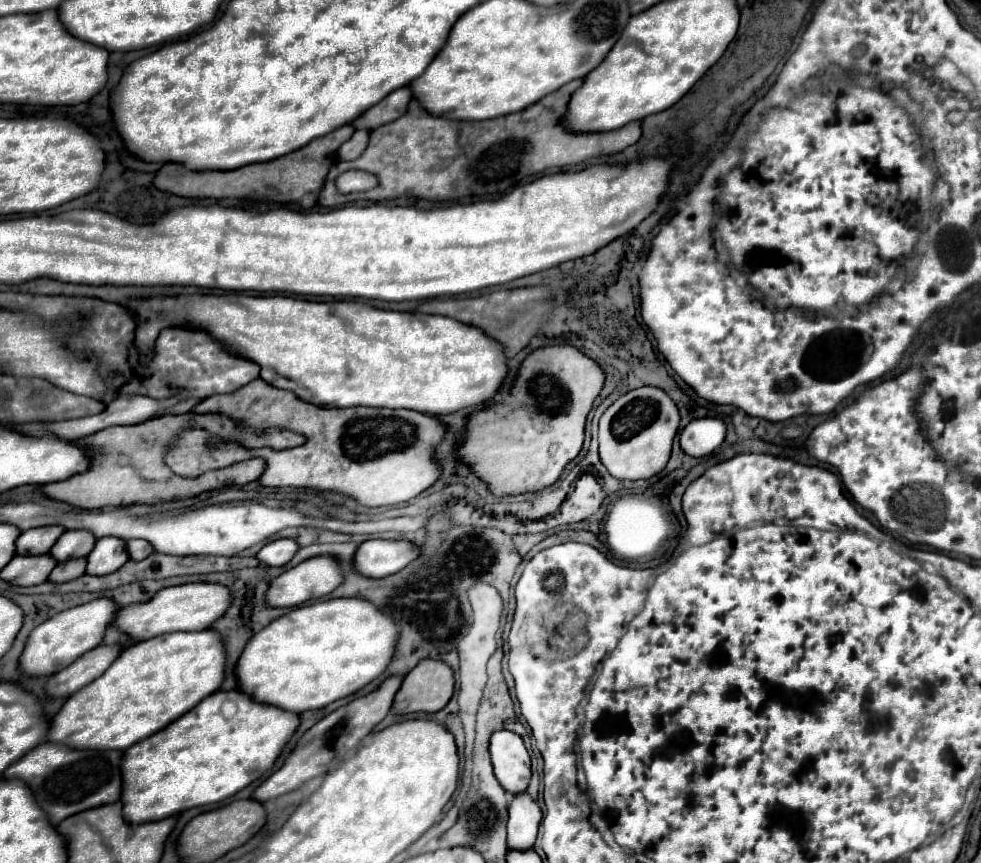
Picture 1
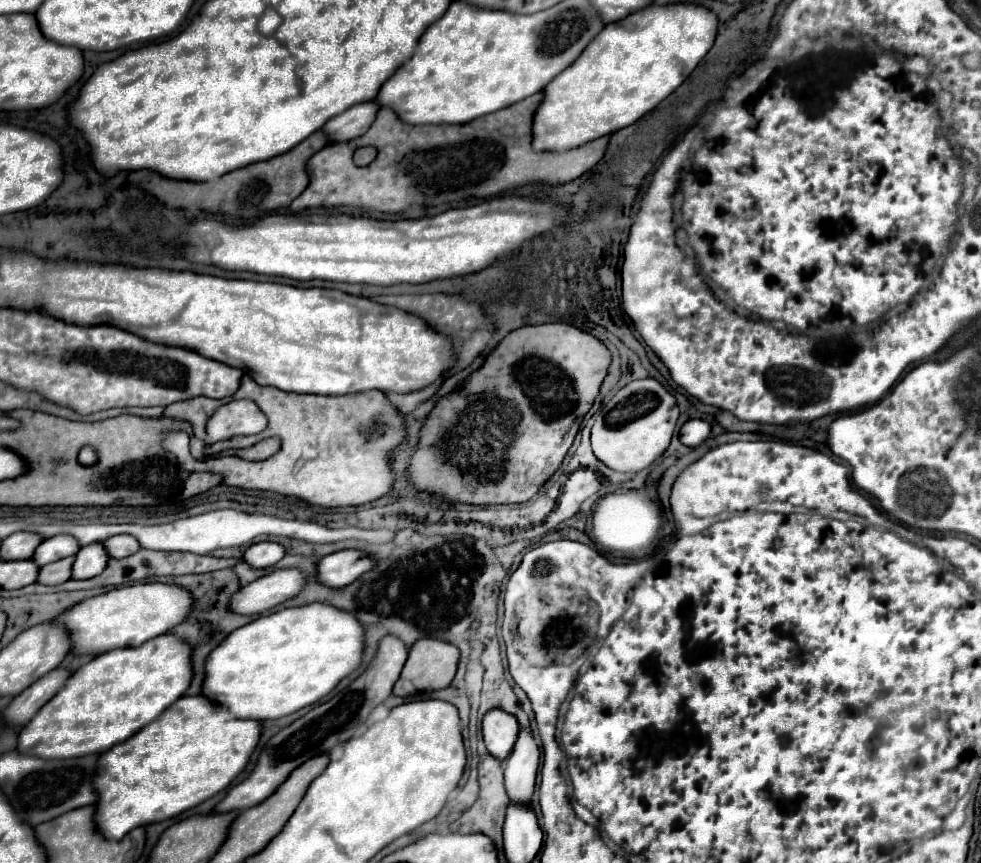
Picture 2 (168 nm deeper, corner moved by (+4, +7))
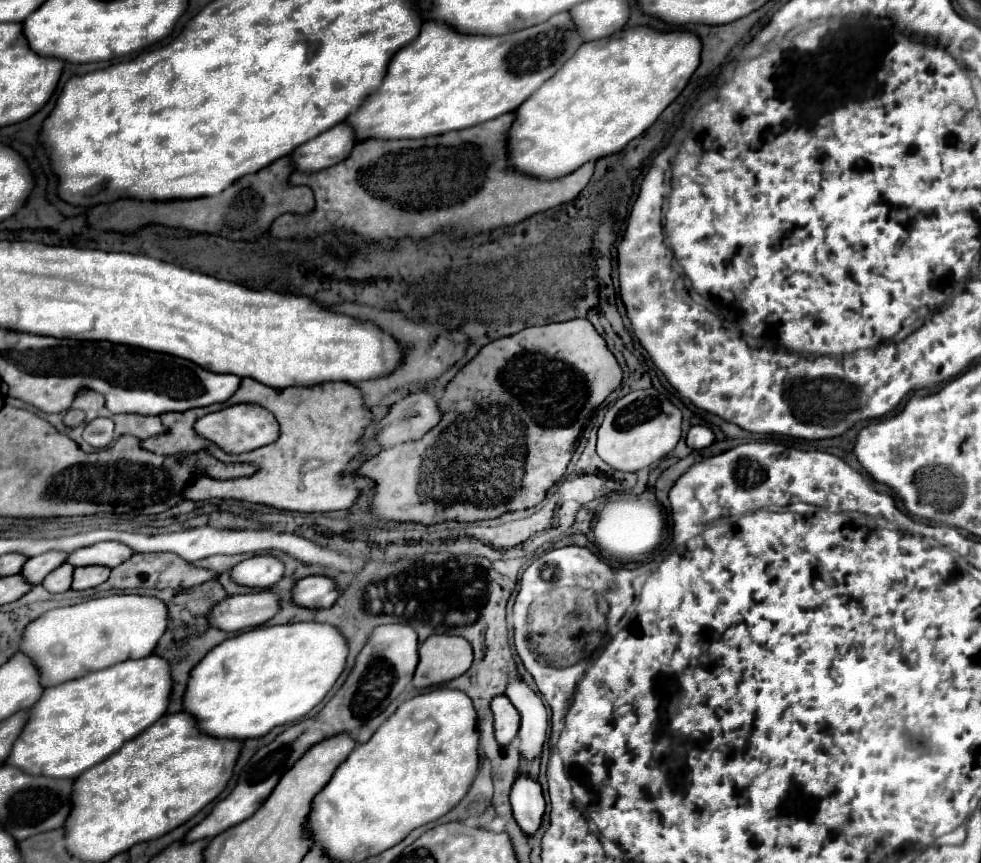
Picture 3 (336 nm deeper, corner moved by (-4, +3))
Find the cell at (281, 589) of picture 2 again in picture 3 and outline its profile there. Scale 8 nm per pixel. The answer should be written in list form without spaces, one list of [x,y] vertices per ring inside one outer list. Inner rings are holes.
[[[261,590],[243,596],[227,596],[209,612],[209,622],[217,630],[239,632],[245,628],[263,626],[279,610],[279,600],[273,592]]]

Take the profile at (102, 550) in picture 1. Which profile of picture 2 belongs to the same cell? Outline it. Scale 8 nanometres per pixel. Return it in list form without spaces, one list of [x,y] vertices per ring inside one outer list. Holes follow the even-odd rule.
[[[91,542],[77,552],[77,560],[73,564],[73,578],[87,580],[99,576],[99,572],[103,572],[103,568],[107,566],[107,562],[109,554],[103,548],[103,542]]]

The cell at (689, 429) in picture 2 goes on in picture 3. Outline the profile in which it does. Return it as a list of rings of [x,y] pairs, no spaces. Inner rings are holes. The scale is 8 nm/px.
[[[691,426],[687,432],[687,446],[689,448],[707,448],[713,444],[713,432],[707,426]]]

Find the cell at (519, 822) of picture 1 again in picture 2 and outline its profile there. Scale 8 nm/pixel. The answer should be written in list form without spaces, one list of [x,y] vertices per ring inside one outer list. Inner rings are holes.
[[[521,730],[519,740],[505,762],[505,790],[511,804],[531,806],[537,766],[539,766],[539,748],[533,736]]]

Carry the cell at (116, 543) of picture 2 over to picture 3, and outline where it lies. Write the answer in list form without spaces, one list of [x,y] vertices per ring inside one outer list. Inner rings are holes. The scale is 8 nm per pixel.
[[[97,542],[87,548],[77,548],[67,556],[67,562],[75,568],[79,566],[107,566],[115,568],[133,556],[131,548],[121,542]]]

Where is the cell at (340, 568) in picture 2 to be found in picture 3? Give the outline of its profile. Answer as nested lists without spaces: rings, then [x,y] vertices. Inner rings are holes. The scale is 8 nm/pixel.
[[[307,576],[295,582],[291,588],[293,604],[301,608],[329,608],[339,598],[337,584],[325,576]]]

